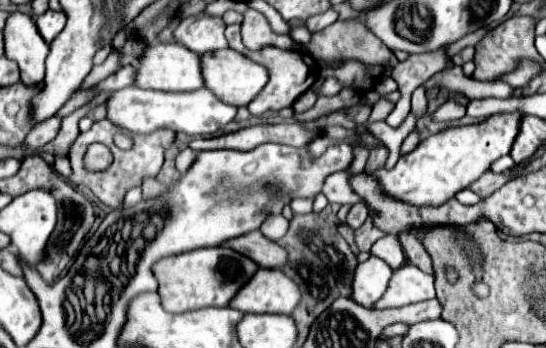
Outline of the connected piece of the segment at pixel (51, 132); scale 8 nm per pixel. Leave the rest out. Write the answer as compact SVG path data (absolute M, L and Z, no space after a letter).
M57 117L37 123L37 127L33 127L33 131L25 139L25 147L29 147L29 153L33 153L33 151L41 149L43 145L47 145L49 141L53 141L57 137L59 125L61 125L61 119L57 119Z

